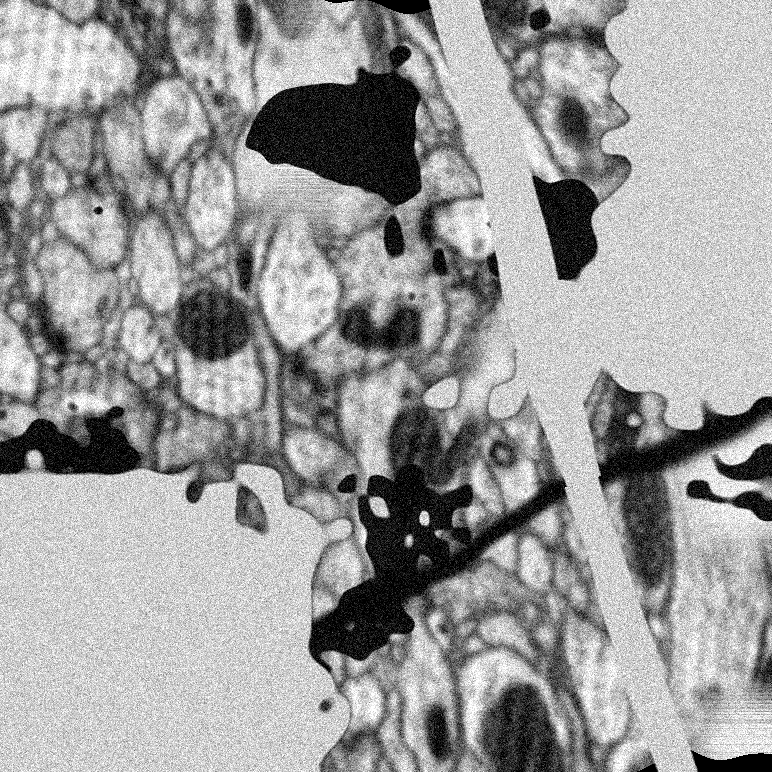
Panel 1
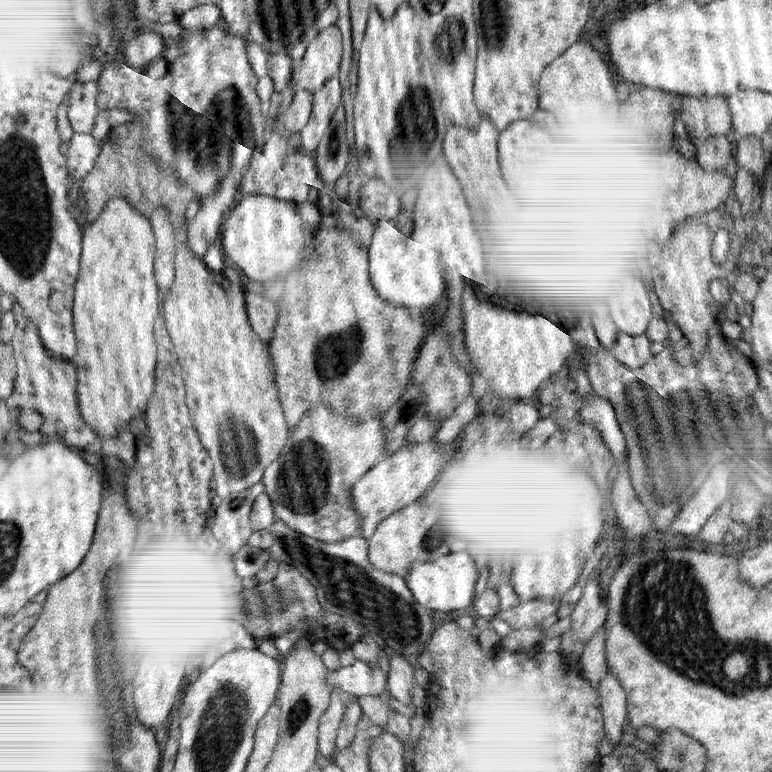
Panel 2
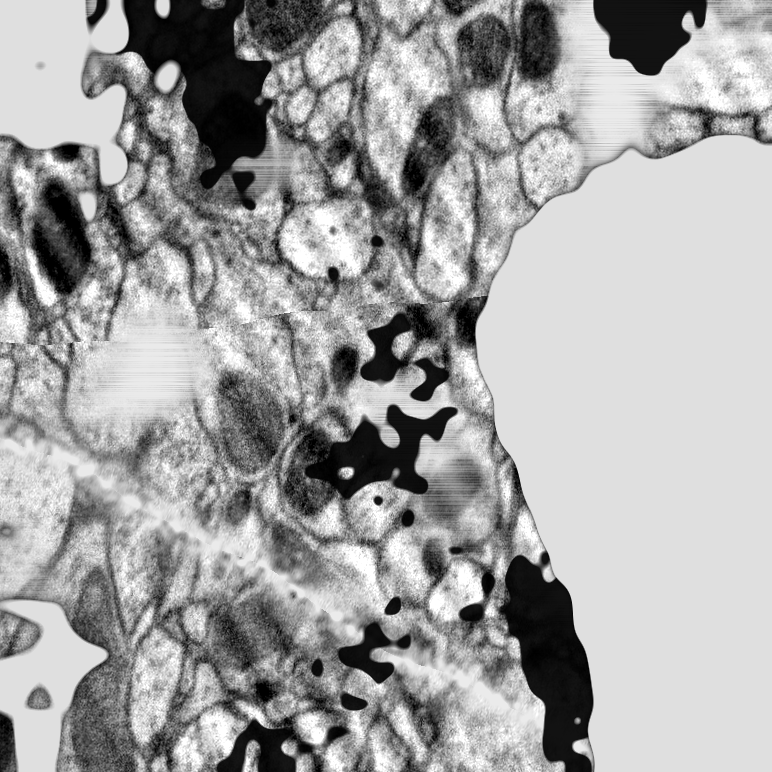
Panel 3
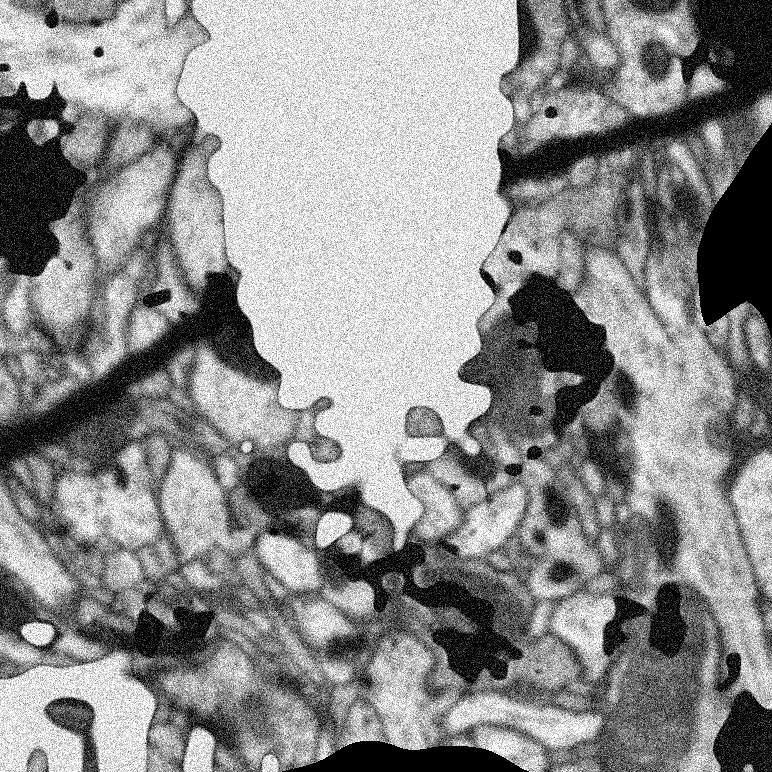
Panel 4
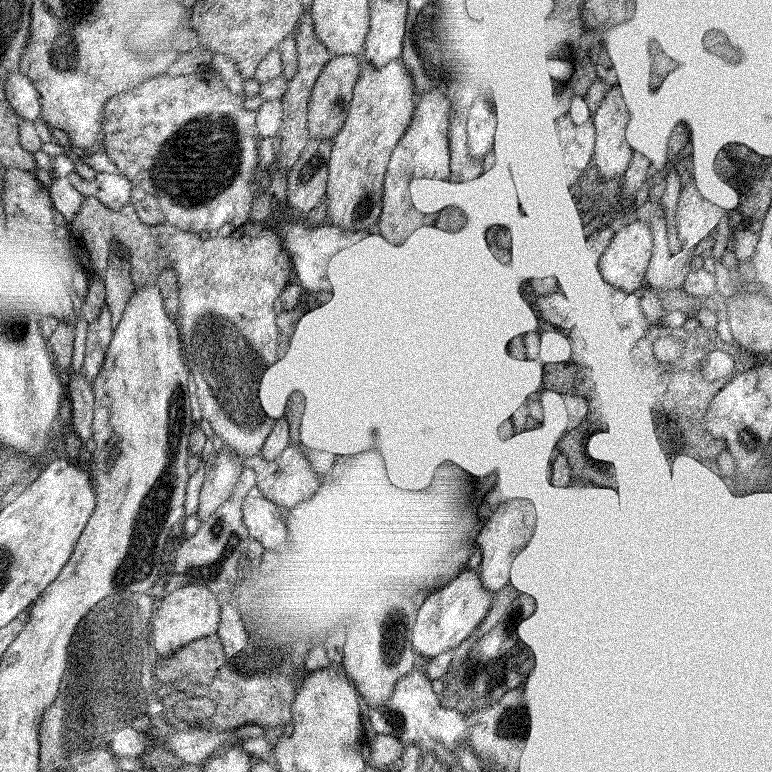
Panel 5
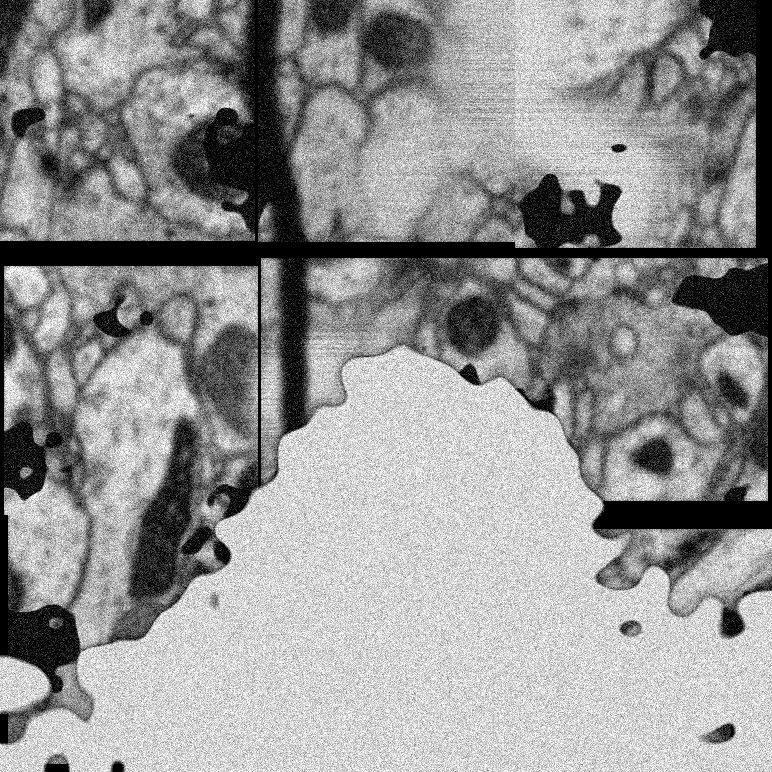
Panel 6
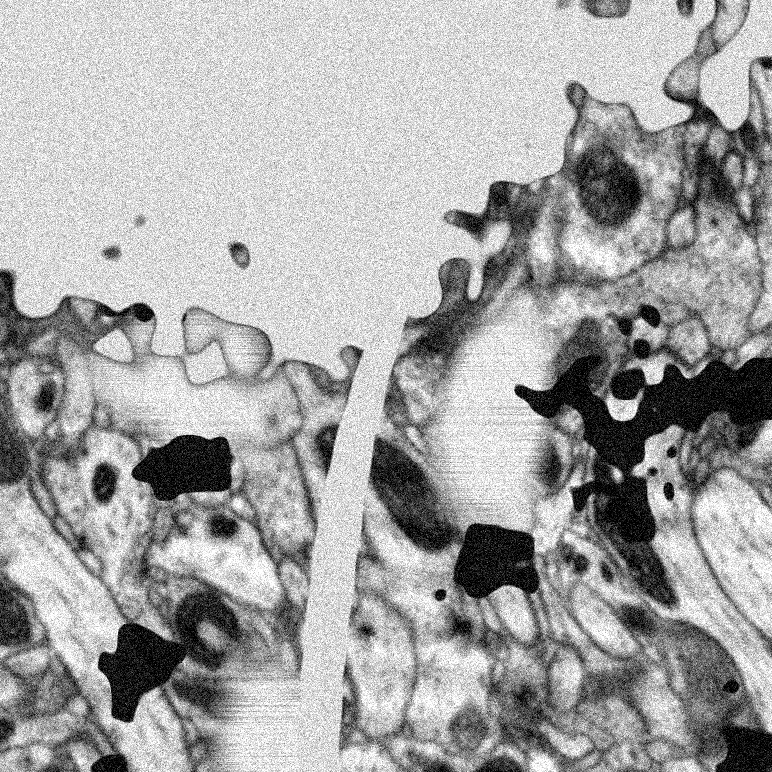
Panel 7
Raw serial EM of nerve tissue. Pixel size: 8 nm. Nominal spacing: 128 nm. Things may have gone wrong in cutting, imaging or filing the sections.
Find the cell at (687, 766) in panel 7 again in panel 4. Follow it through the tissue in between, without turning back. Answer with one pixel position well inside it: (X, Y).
(562, 730)

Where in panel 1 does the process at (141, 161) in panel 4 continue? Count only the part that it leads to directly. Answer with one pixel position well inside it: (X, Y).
(105, 228)

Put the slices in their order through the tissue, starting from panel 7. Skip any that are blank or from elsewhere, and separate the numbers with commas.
7, 6, 5, 4, 3, 2, 1

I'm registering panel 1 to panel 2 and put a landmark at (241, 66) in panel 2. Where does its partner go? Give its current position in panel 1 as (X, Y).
(556, 74)

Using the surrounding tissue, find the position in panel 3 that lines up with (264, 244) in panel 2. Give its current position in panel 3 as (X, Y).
(313, 240)

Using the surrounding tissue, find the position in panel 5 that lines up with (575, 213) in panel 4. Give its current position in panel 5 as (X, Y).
(165, 239)

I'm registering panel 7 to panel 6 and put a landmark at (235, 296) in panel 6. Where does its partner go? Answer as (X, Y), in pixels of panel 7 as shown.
(591, 303)

